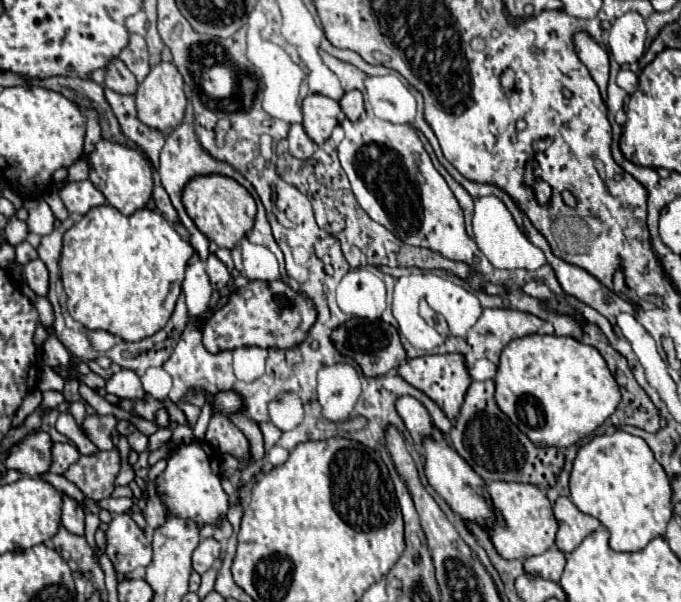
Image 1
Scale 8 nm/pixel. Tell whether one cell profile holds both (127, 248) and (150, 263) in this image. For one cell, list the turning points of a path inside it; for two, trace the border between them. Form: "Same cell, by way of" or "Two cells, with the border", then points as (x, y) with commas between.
Same cell, by way of (143, 242)

